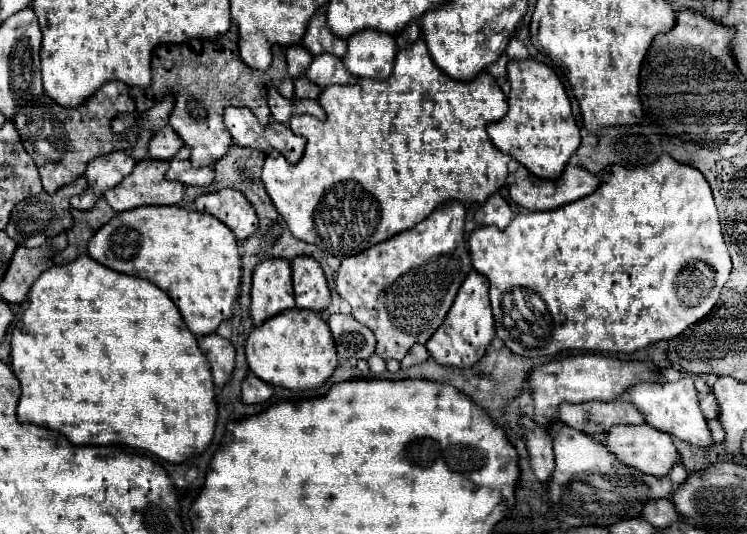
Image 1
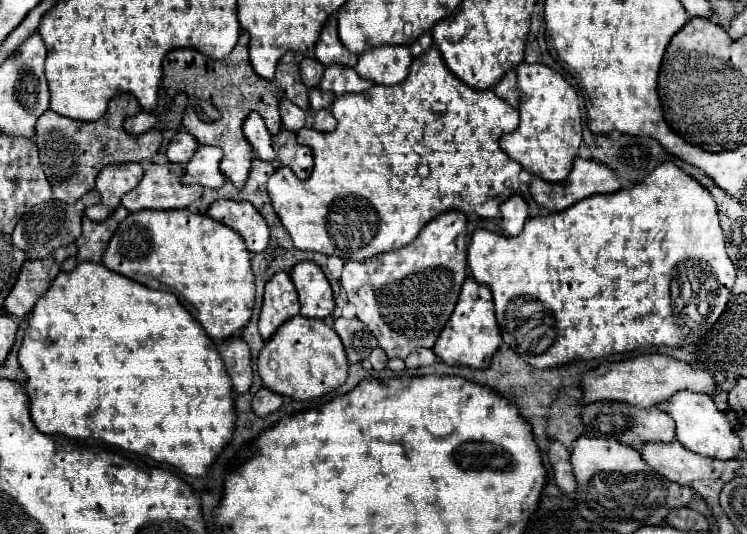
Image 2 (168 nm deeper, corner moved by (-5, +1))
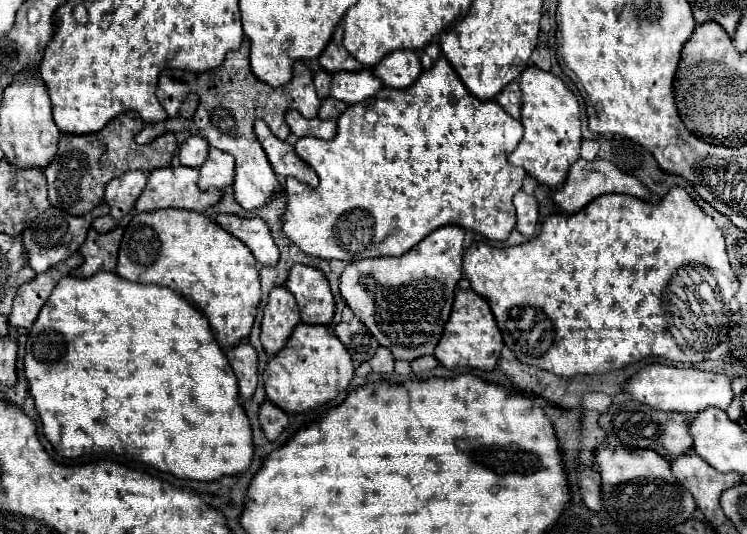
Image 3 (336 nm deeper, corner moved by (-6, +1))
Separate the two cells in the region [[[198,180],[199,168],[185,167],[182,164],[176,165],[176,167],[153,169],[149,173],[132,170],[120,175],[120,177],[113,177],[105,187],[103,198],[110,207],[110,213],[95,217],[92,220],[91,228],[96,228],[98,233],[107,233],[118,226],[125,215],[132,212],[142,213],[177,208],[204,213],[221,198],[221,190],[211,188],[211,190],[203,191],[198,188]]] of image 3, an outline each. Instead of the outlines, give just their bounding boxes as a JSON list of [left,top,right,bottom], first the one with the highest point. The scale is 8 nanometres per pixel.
[[132,164,221,213],[91,170,147,233]]

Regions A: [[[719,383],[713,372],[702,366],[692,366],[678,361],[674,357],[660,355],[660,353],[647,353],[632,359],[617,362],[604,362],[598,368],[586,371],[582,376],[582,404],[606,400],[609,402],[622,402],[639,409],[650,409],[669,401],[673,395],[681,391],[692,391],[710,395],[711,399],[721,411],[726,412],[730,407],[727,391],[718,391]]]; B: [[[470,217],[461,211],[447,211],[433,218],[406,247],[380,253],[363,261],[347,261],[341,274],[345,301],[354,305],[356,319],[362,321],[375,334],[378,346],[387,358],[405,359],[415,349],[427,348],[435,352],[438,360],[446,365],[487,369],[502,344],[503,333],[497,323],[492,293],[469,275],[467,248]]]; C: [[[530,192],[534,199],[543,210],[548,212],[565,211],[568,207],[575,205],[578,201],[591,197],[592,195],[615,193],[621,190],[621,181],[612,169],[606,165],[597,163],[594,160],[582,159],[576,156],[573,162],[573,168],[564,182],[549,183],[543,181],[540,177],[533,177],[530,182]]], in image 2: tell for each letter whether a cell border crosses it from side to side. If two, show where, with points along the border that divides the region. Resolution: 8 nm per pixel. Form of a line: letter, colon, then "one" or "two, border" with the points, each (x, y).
A: one
B: two, border (469, 275), (463, 281), (452, 313), (446, 320), (432, 348)
C: one

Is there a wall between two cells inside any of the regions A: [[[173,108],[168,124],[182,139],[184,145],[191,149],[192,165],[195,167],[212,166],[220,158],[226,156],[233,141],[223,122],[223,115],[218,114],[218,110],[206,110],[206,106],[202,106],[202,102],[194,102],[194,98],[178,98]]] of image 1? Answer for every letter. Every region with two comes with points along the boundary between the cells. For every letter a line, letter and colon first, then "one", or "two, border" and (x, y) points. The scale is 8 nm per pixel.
A: one

